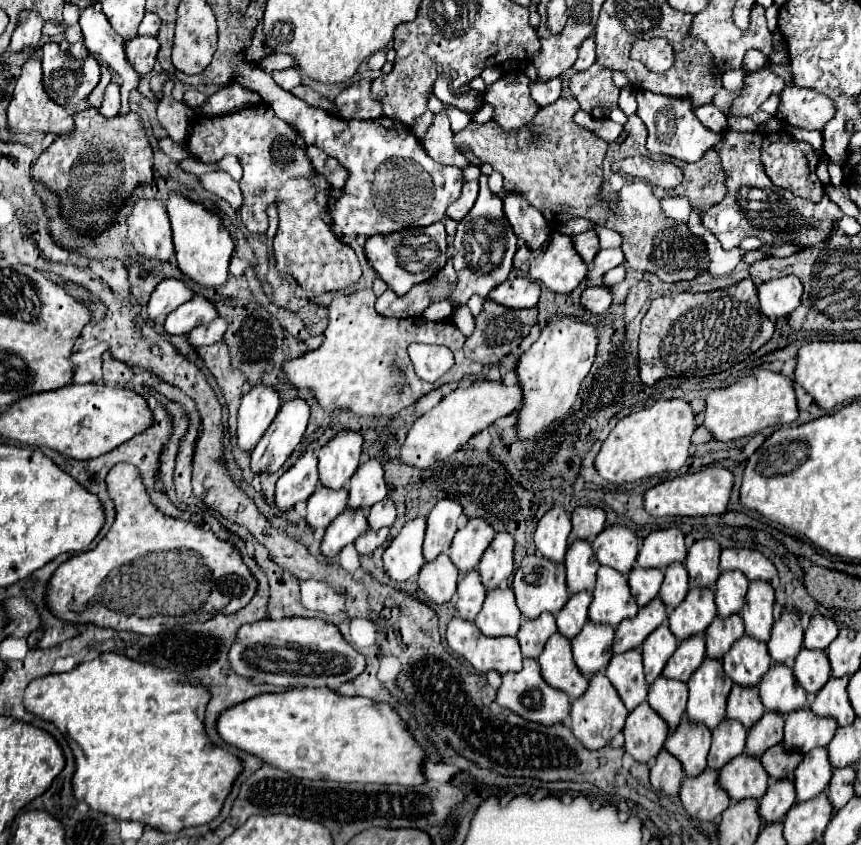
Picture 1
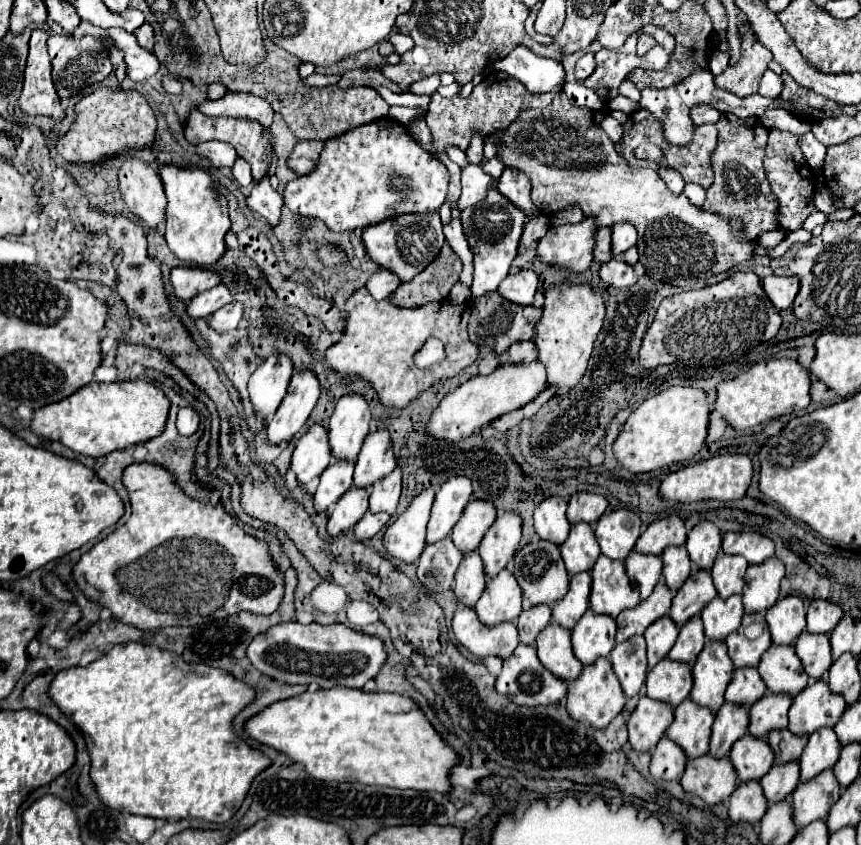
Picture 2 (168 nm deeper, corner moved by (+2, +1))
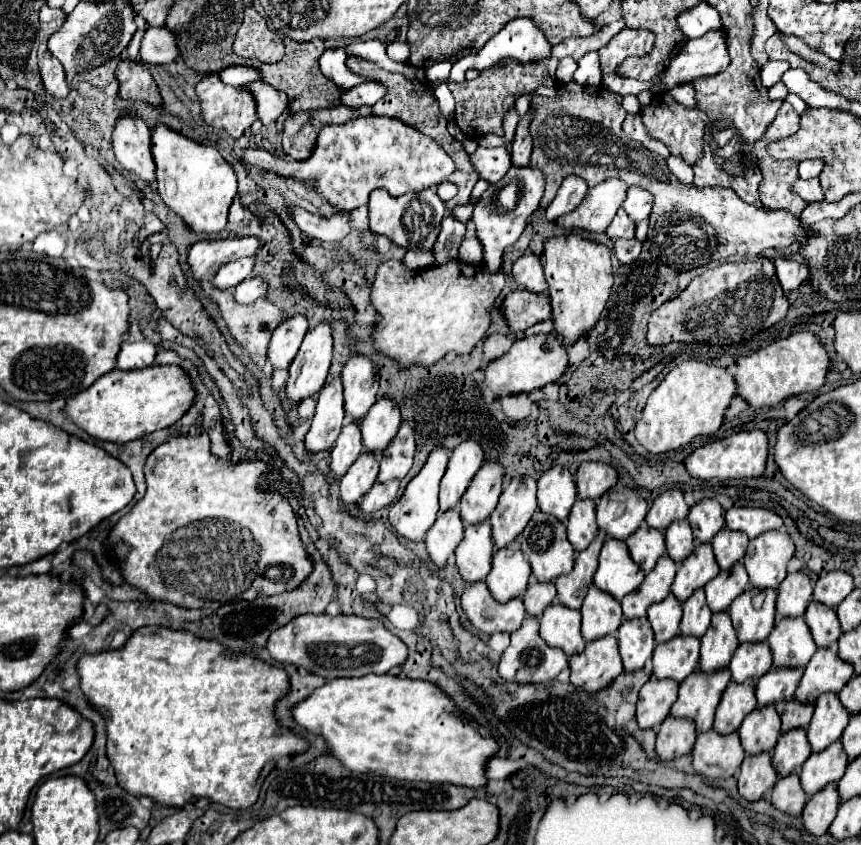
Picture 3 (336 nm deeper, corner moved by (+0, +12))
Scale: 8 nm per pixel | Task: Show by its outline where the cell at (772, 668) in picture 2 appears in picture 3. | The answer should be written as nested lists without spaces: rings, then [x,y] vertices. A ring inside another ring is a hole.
[[[803,618],[777,620],[767,644],[771,648],[775,668],[805,668],[817,650]]]

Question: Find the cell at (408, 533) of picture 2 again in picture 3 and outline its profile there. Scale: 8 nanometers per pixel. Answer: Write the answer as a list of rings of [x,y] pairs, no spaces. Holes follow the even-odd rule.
[[[447,450],[431,452],[431,456],[425,462],[423,470],[407,484],[405,494],[389,510],[389,522],[403,538],[413,540],[413,542],[421,542],[425,538],[427,530],[433,526],[433,522],[437,518],[437,510],[439,510],[439,502],[437,502],[439,482],[441,482],[443,474],[445,474],[445,468],[447,468]]]

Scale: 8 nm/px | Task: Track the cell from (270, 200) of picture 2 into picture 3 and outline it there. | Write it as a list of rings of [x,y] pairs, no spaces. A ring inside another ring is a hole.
[[[291,206],[293,220],[301,228],[303,234],[309,238],[329,242],[329,240],[341,240],[349,234],[349,216],[347,214],[335,214],[333,218],[321,218],[319,214],[311,214],[303,210],[301,206]]]

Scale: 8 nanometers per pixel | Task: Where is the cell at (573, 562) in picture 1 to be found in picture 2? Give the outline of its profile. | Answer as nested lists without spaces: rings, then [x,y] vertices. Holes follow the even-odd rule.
[[[581,521],[575,527],[571,527],[567,541],[561,545],[561,555],[569,575],[591,571],[597,557],[601,555],[591,525]]]

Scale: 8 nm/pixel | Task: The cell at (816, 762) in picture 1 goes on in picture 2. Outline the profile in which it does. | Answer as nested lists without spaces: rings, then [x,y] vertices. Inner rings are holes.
[[[817,729],[817,733],[809,737],[803,755],[799,757],[801,781],[807,781],[825,769],[831,769],[839,759],[839,751],[841,745],[837,745],[837,735],[833,729]]]

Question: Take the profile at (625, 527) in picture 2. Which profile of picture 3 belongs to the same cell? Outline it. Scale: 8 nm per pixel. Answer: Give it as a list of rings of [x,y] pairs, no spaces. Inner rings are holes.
[[[617,484],[597,502],[597,524],[599,528],[615,538],[627,540],[645,520],[647,502],[637,496],[635,490]]]

